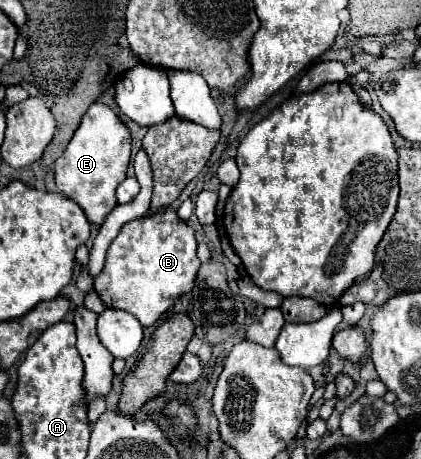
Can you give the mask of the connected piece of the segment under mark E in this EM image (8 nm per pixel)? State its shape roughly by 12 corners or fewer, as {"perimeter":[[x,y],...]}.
{"perimeter":[[101,103],[55,161],[57,189],[101,225],[131,133]]}

